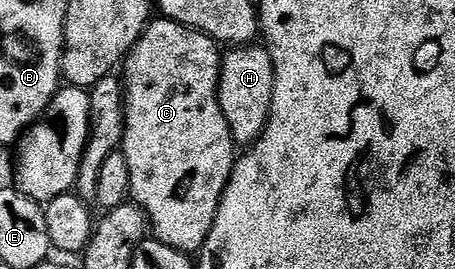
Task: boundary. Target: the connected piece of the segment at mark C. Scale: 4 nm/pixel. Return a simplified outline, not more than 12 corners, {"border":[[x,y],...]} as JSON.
{"border":[[158,17],[124,60],[130,195],[206,244],[236,162],[207,35]]}

